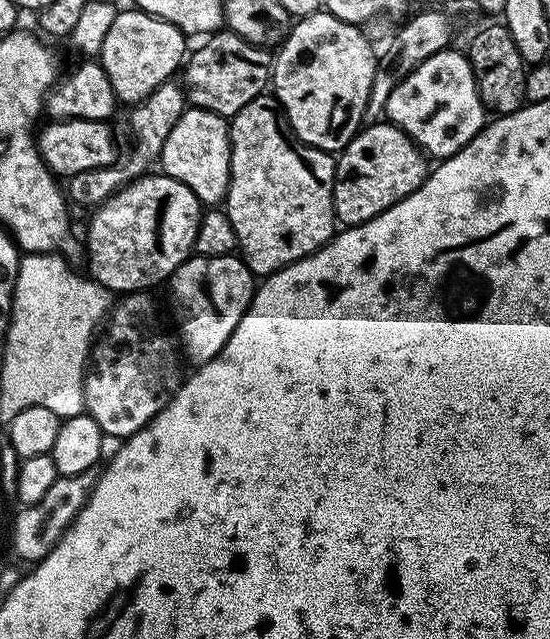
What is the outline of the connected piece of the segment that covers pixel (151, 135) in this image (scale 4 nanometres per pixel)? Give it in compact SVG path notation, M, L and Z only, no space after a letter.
M173 80L164 82L162 86L155 88L155 92L151 92L151 96L147 96L130 109L133 110L129 114L129 122L133 125L133 151L126 158L124 155L107 168L79 172L74 178L68 179L67 194L72 201L74 198L81 206L96 208L106 202L116 190L142 177L152 167L149 165L152 162L154 165L160 159L163 144L167 140L167 136L171 136L171 128L179 120L181 113L187 109L185 91L178 83L177 86L175 83L176 81Z

